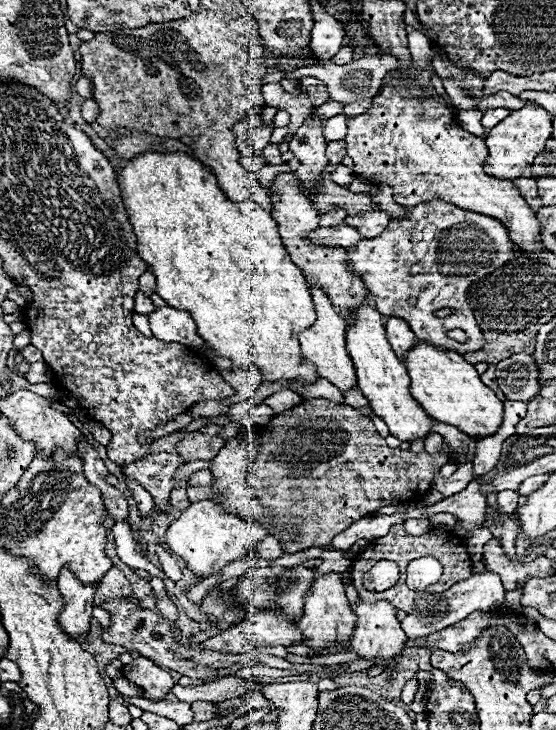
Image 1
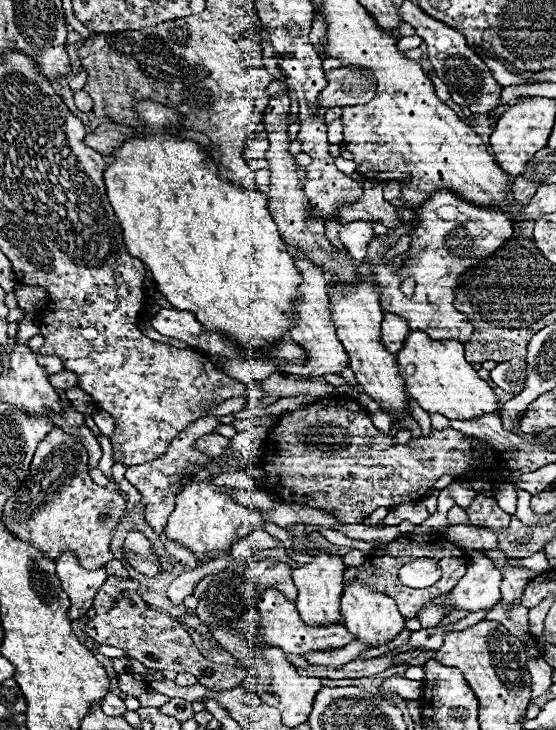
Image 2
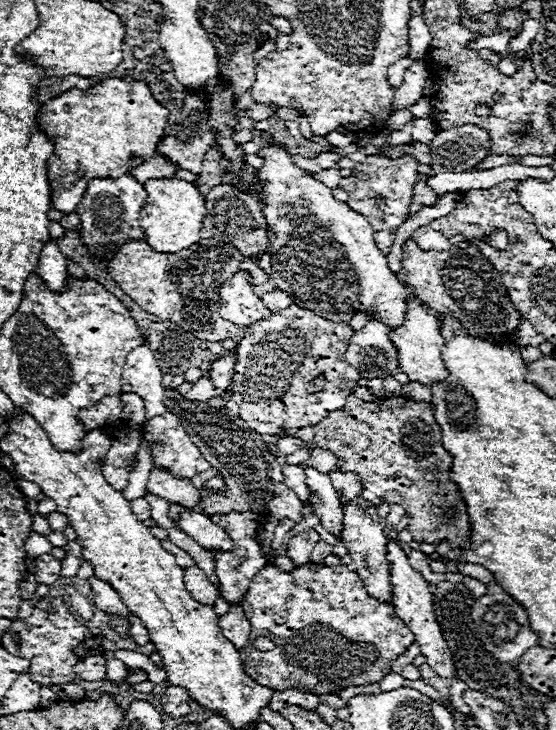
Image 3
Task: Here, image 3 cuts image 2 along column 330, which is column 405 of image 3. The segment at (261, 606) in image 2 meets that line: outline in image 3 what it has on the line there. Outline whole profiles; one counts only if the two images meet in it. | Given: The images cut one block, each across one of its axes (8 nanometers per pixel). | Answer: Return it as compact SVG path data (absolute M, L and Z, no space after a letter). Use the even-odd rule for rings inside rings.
M308 562L292 572L280 572L276 566L264 566L252 580L248 594L244 594L242 608L252 624L250 642L244 650L240 650L240 658L244 658L244 672L250 678L256 678L260 686L268 686L272 690L300 688L320 696L338 694L338 690L348 686L364 686L364 682L380 682L380 678L390 672L392 662L414 642L414 634L394 614L394 608L368 596L358 574L350 572L346 566L332 568ZM258 636L270 638L276 648L260 652L252 644Z

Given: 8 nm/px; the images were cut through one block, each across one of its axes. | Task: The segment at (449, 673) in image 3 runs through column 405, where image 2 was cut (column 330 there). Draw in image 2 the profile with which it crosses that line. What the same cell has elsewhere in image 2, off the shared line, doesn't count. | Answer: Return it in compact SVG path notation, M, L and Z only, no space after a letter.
M296 524L292 528L288 528L290 536L292 536L292 546L302 544L306 550L312 552L304 552L304 556L310 556L312 560L306 564L296 564L292 566L292 580L298 588L298 598L296 598L296 606L300 612L300 618L308 624L334 624L334 622L342 622L340 616L340 594L342 594L342 576L344 576L344 562L342 556L336 556L332 552L324 552L320 548L320 544L310 540L310 534L306 532L306 524Z

